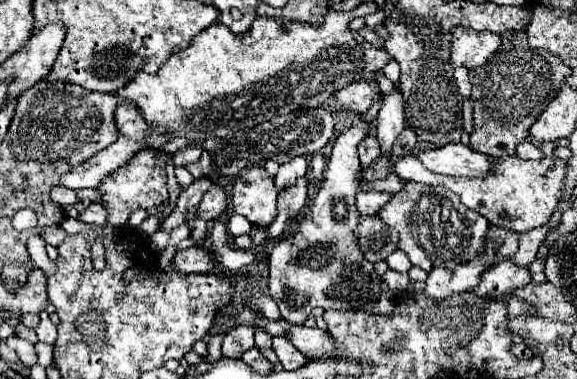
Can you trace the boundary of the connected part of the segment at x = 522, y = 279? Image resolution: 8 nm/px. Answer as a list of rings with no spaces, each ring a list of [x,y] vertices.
[[[507,256],[501,262],[497,262],[491,270],[485,272],[481,284],[473,292],[485,298],[501,298],[509,290],[525,286],[529,282],[531,282],[531,270],[517,266],[511,260],[511,256]]]

